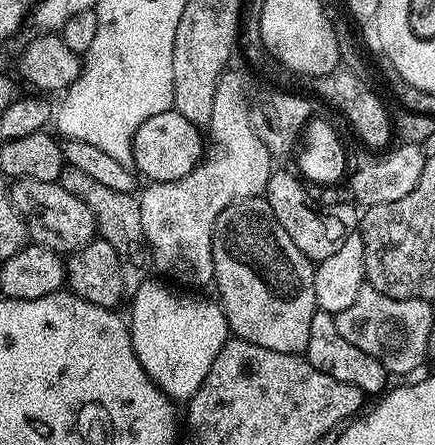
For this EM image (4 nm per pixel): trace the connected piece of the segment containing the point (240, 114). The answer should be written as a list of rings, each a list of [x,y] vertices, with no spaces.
[[[234,68],[228,69],[217,84],[213,100],[213,116],[209,127],[209,149],[202,162],[193,172],[181,180],[152,182],[144,185],[137,201],[141,208],[143,239],[149,247],[149,258],[172,283],[183,288],[210,287],[215,281],[213,268],[213,232],[221,212],[238,202],[260,197],[266,191],[273,173],[273,156],[261,140],[258,129],[253,125],[253,102],[247,99],[247,82]]]

